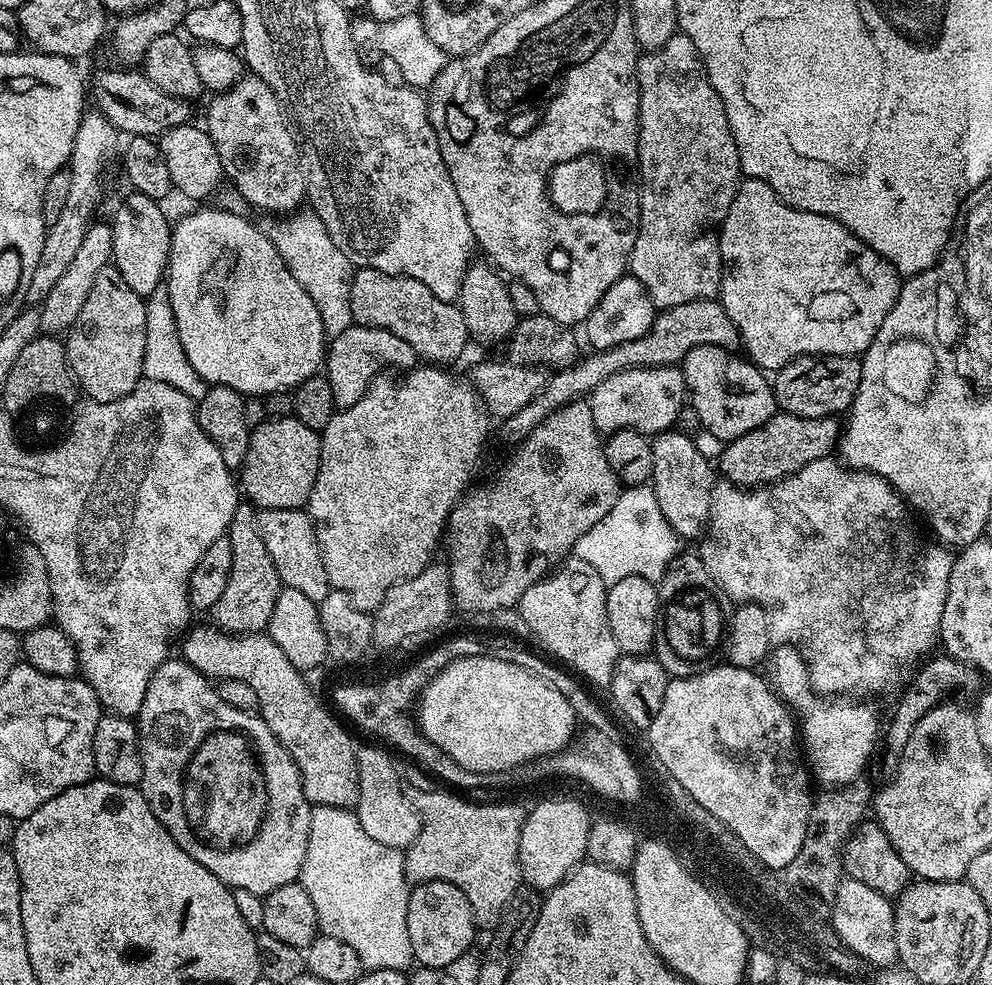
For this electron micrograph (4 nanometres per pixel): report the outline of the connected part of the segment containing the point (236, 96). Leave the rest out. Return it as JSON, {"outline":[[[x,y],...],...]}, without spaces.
{"outline":[[[245,74],[235,86],[211,99],[206,131],[218,150],[225,177],[232,179],[246,203],[264,212],[295,213],[306,200],[306,169],[297,137],[274,90],[262,78]]]}

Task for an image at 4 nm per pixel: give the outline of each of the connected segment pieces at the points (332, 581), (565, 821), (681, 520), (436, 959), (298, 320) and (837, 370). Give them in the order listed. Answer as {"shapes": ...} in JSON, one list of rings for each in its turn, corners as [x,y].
{"shapes":[[[[417,366],[407,369],[403,374],[381,374],[373,380],[372,384],[354,402],[354,406],[341,408],[326,422],[320,432],[320,465],[314,486],[308,495],[306,511],[312,518],[316,528],[318,546],[322,554],[322,562],[326,566],[329,585],[337,592],[350,594],[354,606],[358,610],[369,614],[375,613],[377,606],[386,598],[386,590],[403,580],[416,576],[427,564],[433,563],[432,551],[440,540],[440,535],[445,535],[446,525],[449,523],[448,515],[453,515],[454,509],[461,503],[462,497],[469,491],[468,483],[476,472],[476,463],[480,460],[480,451],[484,448],[484,439],[488,436],[488,420],[490,413],[480,399],[479,392],[472,387],[467,379],[459,380],[454,373],[448,372],[444,366]]],[[[544,800],[527,809],[520,831],[520,875],[527,887],[551,890],[586,857],[590,815],[576,800]]],[[[677,430],[657,432],[651,441],[654,470],[650,487],[658,498],[658,510],[662,510],[666,522],[670,522],[677,536],[687,538],[703,533],[710,514],[714,487],[714,468],[705,456],[704,449],[691,435]]],[[[431,880],[429,884],[416,884],[409,891],[406,930],[410,930],[413,961],[421,968],[441,968],[473,951],[478,925],[466,894],[458,886]]],[[[200,206],[197,212],[192,212],[189,216],[184,216],[180,221],[175,221],[172,230],[172,245],[170,246],[170,254],[168,255],[168,271],[166,273],[166,291],[170,298],[170,304],[174,310],[174,322],[178,330],[178,342],[182,342],[182,350],[186,350],[186,358],[190,358],[190,366],[194,366],[194,370],[198,370],[200,377],[210,386],[226,386],[230,390],[240,393],[245,398],[251,396],[272,396],[275,392],[291,393],[302,382],[306,382],[306,378],[317,375],[321,371],[322,365],[326,360],[326,333],[324,331],[324,323],[322,322],[322,314],[318,314],[318,306],[314,304],[314,298],[310,298],[310,294],[306,294],[306,290],[302,290],[298,278],[294,278],[294,274],[290,274],[290,270],[286,266],[286,262],[282,262],[282,254],[278,254],[278,250],[274,246],[274,242],[269,238],[267,231],[263,227],[255,228],[250,221],[244,216],[239,216],[236,212],[223,212],[220,208],[204,208],[208,206]]],[[[797,356],[791,360],[786,366],[782,366],[780,371],[775,373],[774,379],[771,381],[772,393],[776,395],[776,406],[779,411],[789,412],[795,416],[802,418],[822,418],[823,416],[839,417],[841,414],[847,413],[854,402],[854,394],[858,394],[858,382],[862,382],[862,366],[860,360],[854,356]]]]}

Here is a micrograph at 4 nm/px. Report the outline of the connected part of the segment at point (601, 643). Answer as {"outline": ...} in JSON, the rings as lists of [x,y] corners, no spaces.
{"outline":[[[568,558],[543,580],[530,586],[518,605],[529,633],[540,639],[545,648],[543,651],[589,685],[611,685],[614,666],[622,655],[618,642],[614,642],[614,634],[610,634],[610,622],[606,618],[607,593],[604,580],[594,566]]]}

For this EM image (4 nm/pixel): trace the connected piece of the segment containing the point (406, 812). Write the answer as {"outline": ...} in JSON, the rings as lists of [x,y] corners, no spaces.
{"outline":[[[360,746],[356,749],[358,802],[354,811],[358,822],[362,822],[362,830],[366,830],[366,834],[370,834],[374,842],[382,842],[382,846],[406,850],[420,833],[420,814],[416,810],[415,803],[404,793],[404,788],[400,785],[395,762],[387,756],[389,753],[383,747],[380,748]]]}

